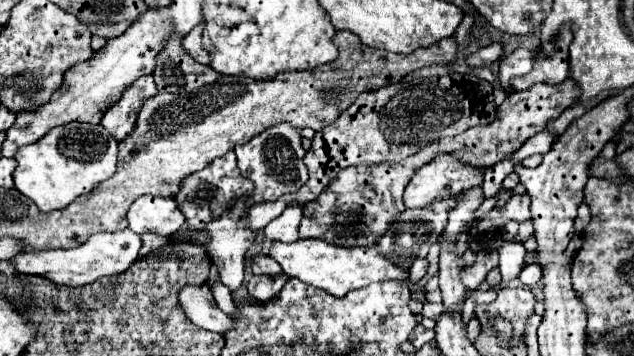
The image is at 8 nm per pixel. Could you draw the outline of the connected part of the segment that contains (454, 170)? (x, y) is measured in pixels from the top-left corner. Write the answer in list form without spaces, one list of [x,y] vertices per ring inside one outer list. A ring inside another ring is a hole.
[[[443,154],[443,156],[437,156],[435,160],[431,160],[429,164],[421,166],[415,172],[415,176],[411,178],[411,182],[405,188],[403,202],[405,202],[405,208],[427,208],[435,200],[451,198],[451,196],[463,192],[465,188],[473,188],[477,184],[483,184],[483,170],[481,168],[463,164],[457,158],[453,158],[449,154]]]

